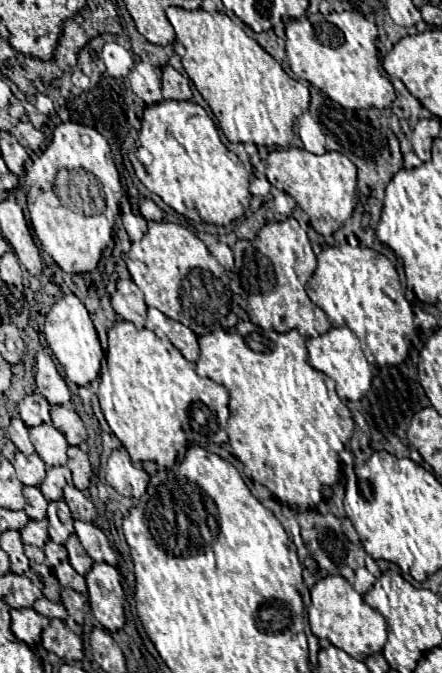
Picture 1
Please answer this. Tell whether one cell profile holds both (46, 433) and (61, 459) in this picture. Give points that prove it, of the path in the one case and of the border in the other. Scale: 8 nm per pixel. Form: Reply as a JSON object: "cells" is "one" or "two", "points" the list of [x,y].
{"cells":"one","points":[[59,444]]}

